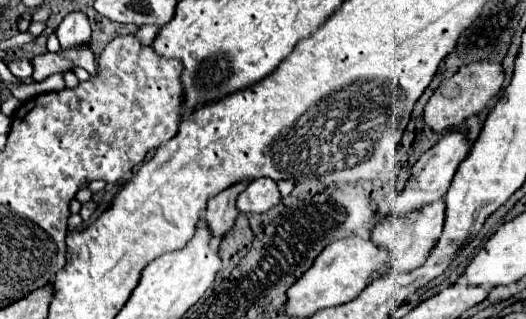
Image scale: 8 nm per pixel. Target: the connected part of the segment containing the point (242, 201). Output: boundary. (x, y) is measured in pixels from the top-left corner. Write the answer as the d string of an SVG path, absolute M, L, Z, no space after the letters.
M256 178L252 180L246 190L236 200L240 212L268 212L270 208L280 204L280 192L276 188L274 180L268 178Z

